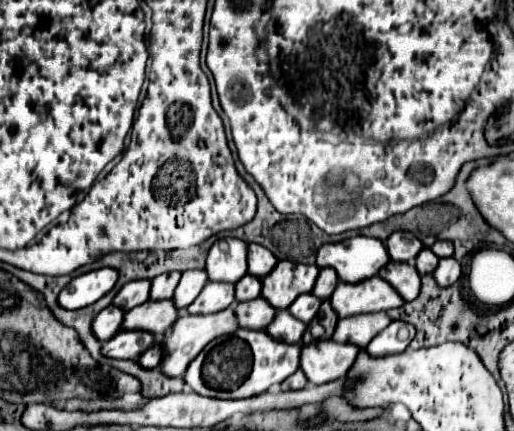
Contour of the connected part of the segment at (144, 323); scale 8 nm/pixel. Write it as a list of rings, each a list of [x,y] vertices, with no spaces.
[[[172,299],[146,301],[126,311],[122,329],[142,329],[154,335],[164,335],[178,321],[178,317],[180,317],[180,309],[174,305]]]

